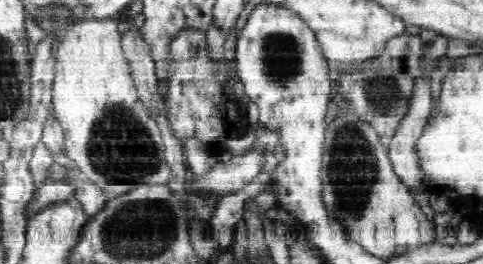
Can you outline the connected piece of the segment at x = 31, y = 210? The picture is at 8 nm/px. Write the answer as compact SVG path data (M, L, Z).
M46 179L38 189L35 189L34 197L28 201L24 214L29 218L44 209L45 206L52 205L53 202L75 199L73 197L74 191L76 191L76 188L64 181L64 179Z

